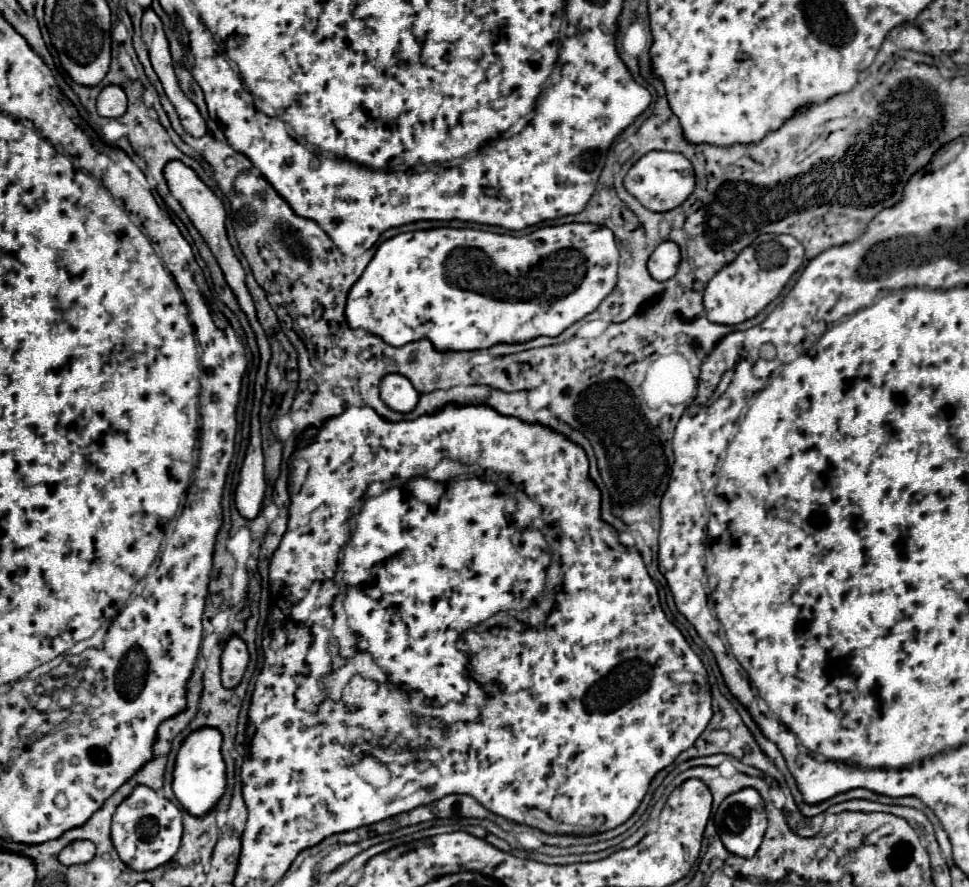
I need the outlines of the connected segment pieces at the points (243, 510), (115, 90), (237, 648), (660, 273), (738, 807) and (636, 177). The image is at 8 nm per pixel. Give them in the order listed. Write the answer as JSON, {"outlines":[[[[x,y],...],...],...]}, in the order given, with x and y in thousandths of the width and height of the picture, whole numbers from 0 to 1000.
{"outlines":[[[[266,490],[266,493],[258,493],[254,515],[248,529],[248,542],[241,558],[244,574],[248,576],[250,583],[262,585],[268,578],[272,554],[275,554],[272,515],[270,515],[268,490]]],[[[109,96],[99,114],[101,127],[109,133],[123,133],[129,129],[132,121],[130,105],[122,96]]],[[[237,716],[235,725],[229,732],[229,743],[227,743],[227,754],[229,754],[229,770],[239,777],[248,770],[254,750],[256,750],[256,732],[254,725],[246,716]]],[[[693,272],[681,274],[675,285],[669,292],[669,308],[677,317],[687,317],[698,308],[698,301],[702,297],[702,283],[700,276]]],[[[770,887],[766,892],[760,892],[757,896],[751,896],[745,908],[741,910],[739,919],[737,919],[737,928],[739,928],[739,937],[747,950],[747,955],[762,964],[762,966],[776,966],[788,944],[791,937],[791,917],[788,917],[788,903],[782,896],[782,892],[778,892],[776,887]]],[[[671,170],[660,177],[646,195],[644,211],[671,238],[691,238],[700,233],[716,213],[716,191],[714,184],[702,172]]]]}

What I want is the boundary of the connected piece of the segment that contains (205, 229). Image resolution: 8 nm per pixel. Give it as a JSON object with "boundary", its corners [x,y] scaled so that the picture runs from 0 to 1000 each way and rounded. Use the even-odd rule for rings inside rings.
{"boundary":[[[175,182],[175,184],[171,186],[169,197],[171,197],[171,204],[173,204],[175,218],[186,227],[186,231],[188,231],[190,238],[192,238],[192,242],[196,245],[196,249],[200,251],[200,256],[204,258],[204,263],[211,267],[211,272],[215,274],[215,278],[217,278],[217,283],[221,285],[221,290],[225,292],[225,299],[227,299],[229,306],[231,306],[233,319],[235,319],[237,326],[241,328],[248,348],[254,353],[256,364],[258,364],[258,369],[260,369],[262,375],[264,375],[264,384],[266,384],[266,391],[268,391],[268,411],[266,411],[266,423],[264,423],[264,427],[266,427],[266,430],[272,430],[275,414],[277,414],[277,407],[279,407],[279,389],[277,389],[277,382],[275,382],[275,378],[272,378],[272,373],[270,373],[266,360],[264,360],[264,348],[262,348],[260,335],[258,335],[258,330],[256,330],[256,326],[254,326],[254,308],[252,308],[252,303],[250,303],[246,290],[244,290],[241,283],[239,283],[239,276],[237,276],[235,267],[233,267],[233,256],[231,256],[233,238],[231,238],[231,231],[229,231],[229,227],[204,202],[204,197],[202,197],[196,188],[192,188],[190,184],[186,184],[186,182]]]}

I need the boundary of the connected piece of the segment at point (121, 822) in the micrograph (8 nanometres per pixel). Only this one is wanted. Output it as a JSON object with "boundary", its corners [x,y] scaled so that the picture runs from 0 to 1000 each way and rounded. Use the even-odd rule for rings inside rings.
{"boundary":[[[142,885],[116,921],[116,950],[124,968],[138,982],[155,982],[173,973],[186,955],[188,917],[186,912],[151,885]]]}

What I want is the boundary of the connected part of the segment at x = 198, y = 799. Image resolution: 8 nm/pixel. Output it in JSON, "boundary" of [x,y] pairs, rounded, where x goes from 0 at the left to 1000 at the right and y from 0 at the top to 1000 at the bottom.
{"boundary":[[[206,820],[198,824],[184,844],[178,869],[178,892],[186,903],[186,908],[196,919],[213,919],[213,914],[217,914],[231,894],[233,869],[231,869],[227,840],[229,840],[227,824],[221,824],[221,820]]]}

